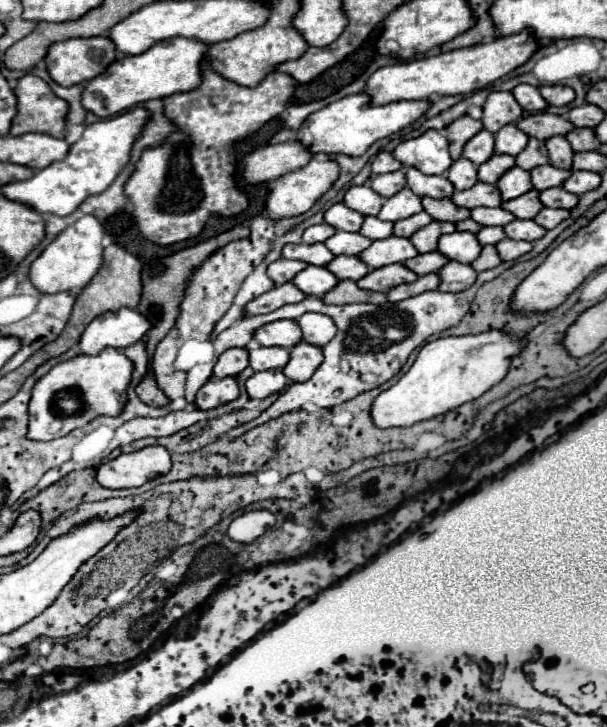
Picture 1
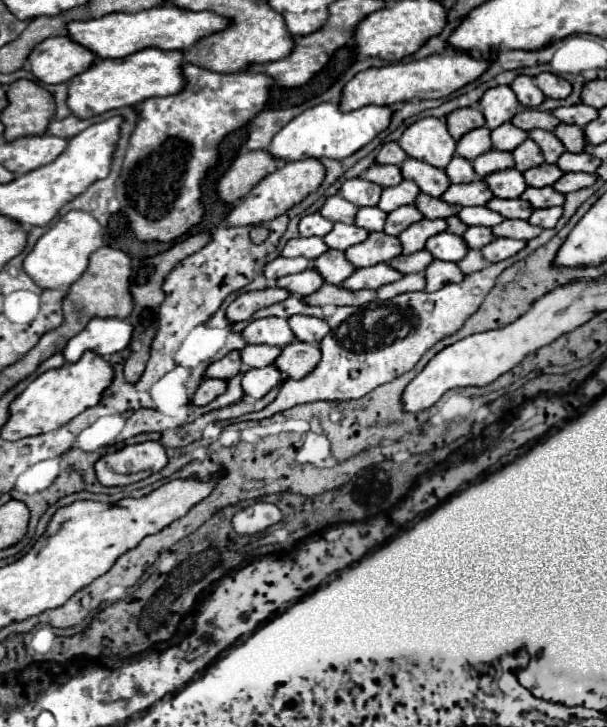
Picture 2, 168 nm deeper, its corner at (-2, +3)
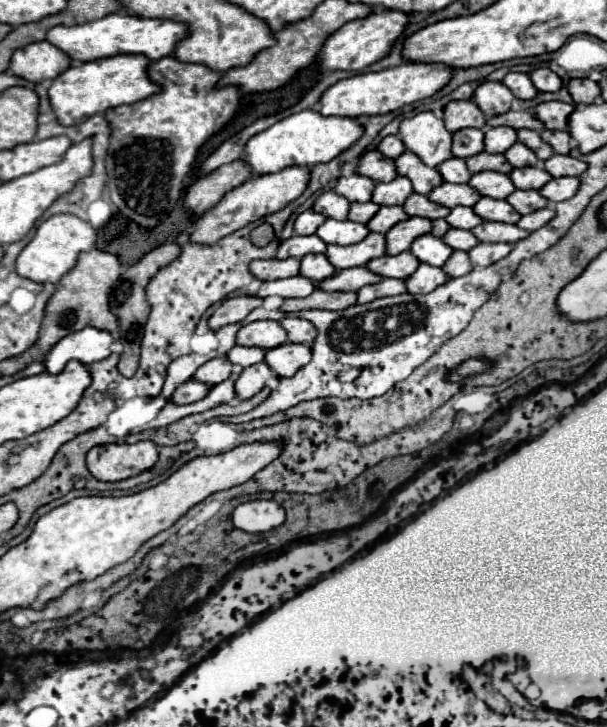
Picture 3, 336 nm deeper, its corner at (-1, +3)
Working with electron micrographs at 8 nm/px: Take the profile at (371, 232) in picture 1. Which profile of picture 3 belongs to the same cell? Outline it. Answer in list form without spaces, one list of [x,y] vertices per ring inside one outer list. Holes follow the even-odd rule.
[[[366,201],[366,203],[352,203],[350,205],[350,221],[356,223],[366,223],[370,221],[370,217],[374,217],[374,213],[378,211],[378,205],[374,205],[374,201]]]

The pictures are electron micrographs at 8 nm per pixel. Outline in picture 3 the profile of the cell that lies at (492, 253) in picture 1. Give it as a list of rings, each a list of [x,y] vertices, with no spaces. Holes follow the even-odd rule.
[[[454,251],[450,255],[450,259],[446,261],[446,265],[442,265],[442,271],[448,277],[462,277],[462,275],[470,273],[472,265],[470,265],[470,259],[468,259],[468,253],[466,251]]]

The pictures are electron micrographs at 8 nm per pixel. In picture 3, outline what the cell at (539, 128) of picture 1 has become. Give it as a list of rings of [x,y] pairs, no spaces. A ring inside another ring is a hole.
[[[508,111],[508,113],[502,113],[498,117],[492,117],[488,119],[488,125],[490,127],[500,127],[500,125],[508,125],[512,129],[542,129],[544,125],[534,117],[532,111]]]

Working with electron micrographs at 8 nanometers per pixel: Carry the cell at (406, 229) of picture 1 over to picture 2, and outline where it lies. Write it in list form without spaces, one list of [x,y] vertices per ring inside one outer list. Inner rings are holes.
[[[407,205],[407,207],[399,207],[395,211],[391,211],[387,215],[387,223],[383,233],[387,235],[401,235],[409,225],[417,223],[423,219],[423,213],[415,207],[415,205]]]

